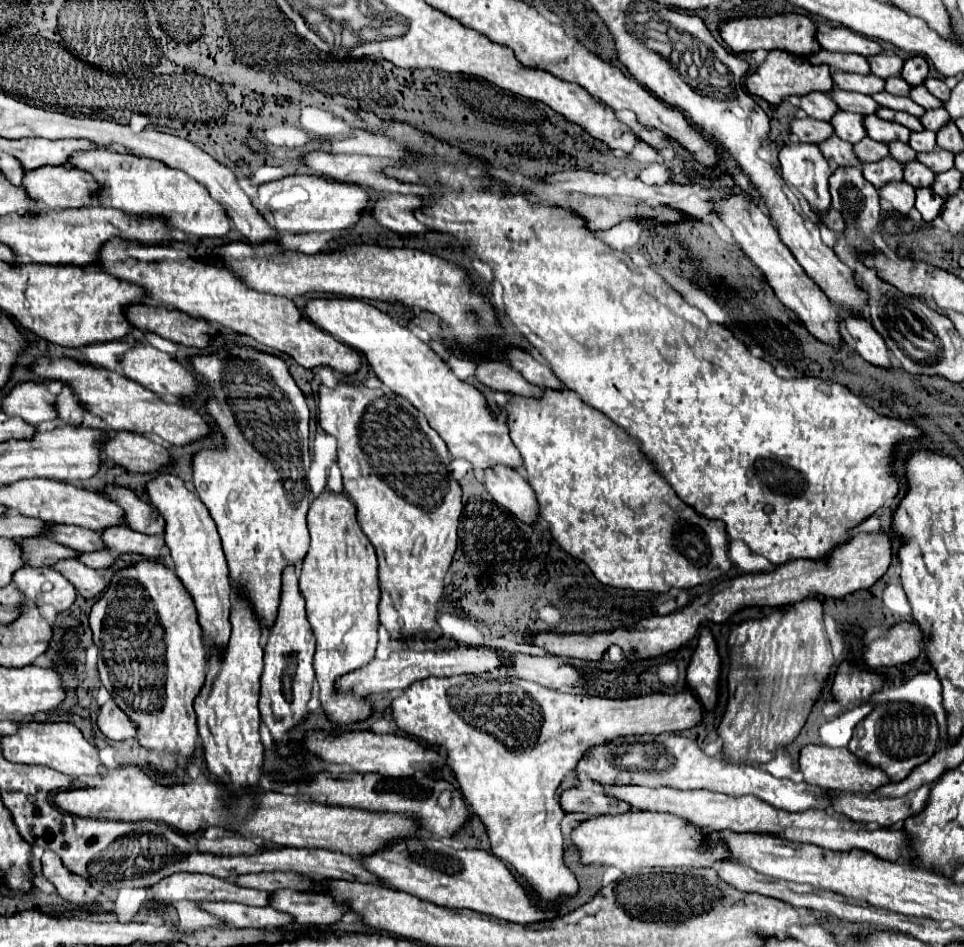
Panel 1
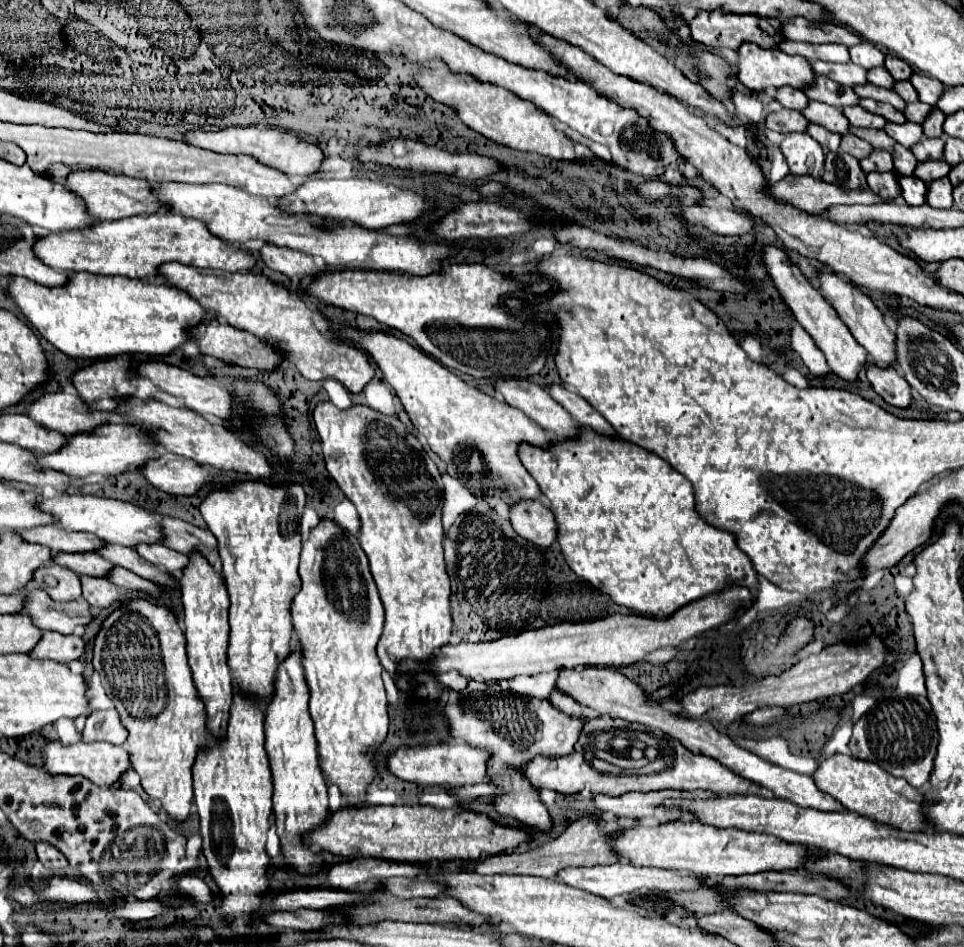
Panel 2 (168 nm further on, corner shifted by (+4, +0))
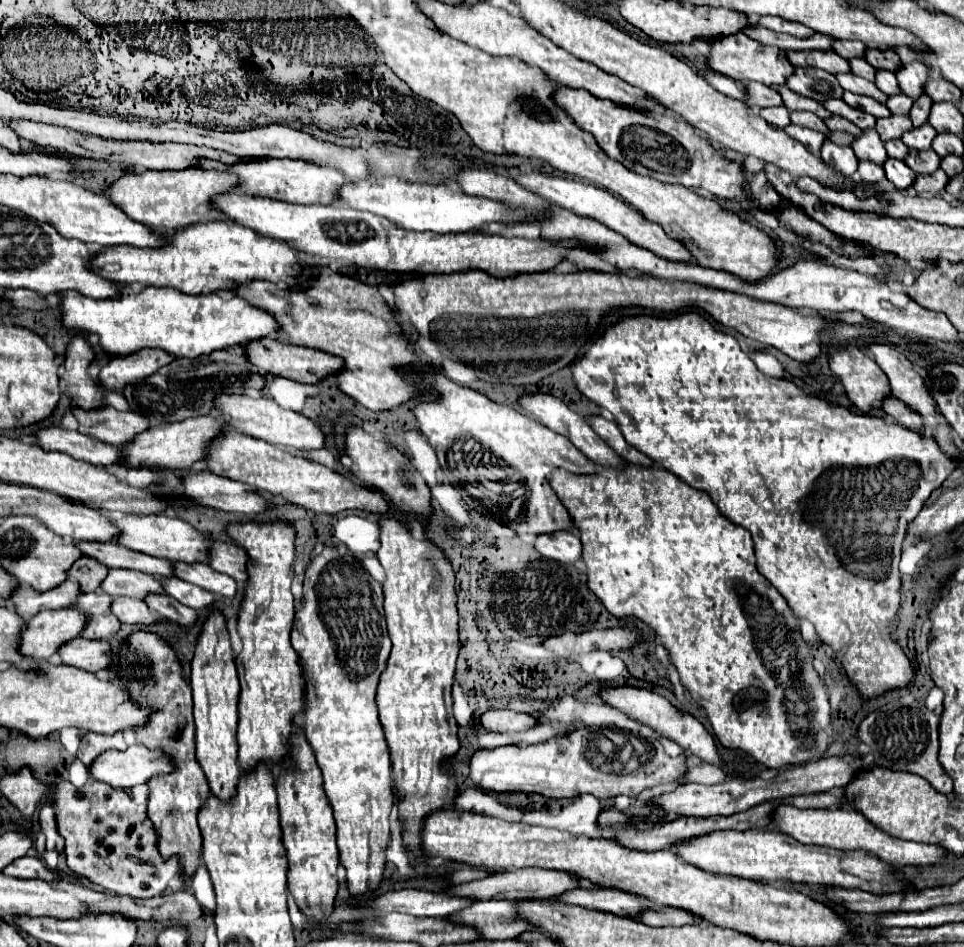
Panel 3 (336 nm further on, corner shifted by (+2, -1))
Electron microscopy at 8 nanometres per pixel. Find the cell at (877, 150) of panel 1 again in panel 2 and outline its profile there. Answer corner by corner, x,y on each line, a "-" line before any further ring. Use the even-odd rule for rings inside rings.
847,134
847,136
843,136
843,140
841,140
841,148
843,148
843,152
855,156
857,160
863,160
863,158
867,158
867,156
873,152
873,146
867,144
865,140
859,140
855,134

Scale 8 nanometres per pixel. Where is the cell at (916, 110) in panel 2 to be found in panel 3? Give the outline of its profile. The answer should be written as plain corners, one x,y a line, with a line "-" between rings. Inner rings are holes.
891,95
889,99
887,99
887,109
891,111
891,113
897,113
897,115
909,115
909,105
913,103
913,99
909,99
909,97
905,97
905,95

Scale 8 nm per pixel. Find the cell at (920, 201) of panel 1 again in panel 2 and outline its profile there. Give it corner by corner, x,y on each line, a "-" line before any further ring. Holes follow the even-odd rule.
899,176
899,184
907,204
921,206
927,202
927,184
923,184
923,180
919,180
917,176

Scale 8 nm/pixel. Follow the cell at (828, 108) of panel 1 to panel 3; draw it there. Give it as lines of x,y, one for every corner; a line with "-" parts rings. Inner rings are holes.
745,83
745,103
757,105
757,107
771,107
771,105
783,105
777,91
773,91
767,85
761,83

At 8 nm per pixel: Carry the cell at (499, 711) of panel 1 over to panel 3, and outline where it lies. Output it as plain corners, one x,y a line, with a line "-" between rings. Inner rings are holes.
491,709
487,711
483,717
481,717
481,723
485,729
489,731
499,731
499,733
505,733
505,731
523,731
523,729
529,729
533,727
537,721
525,713
517,713
517,711
509,711
509,709

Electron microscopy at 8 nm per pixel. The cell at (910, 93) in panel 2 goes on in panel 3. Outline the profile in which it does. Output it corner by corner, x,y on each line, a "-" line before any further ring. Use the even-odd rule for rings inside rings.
879,69
877,71
877,77
875,77
875,85
887,93
887,95
893,95
893,93
899,93
897,89
897,79
895,79
895,73
891,71
885,71
885,69

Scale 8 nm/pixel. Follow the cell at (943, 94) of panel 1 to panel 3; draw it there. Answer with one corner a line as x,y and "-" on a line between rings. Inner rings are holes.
913,59
909,63
901,63
901,67
895,71
897,83
901,93
907,97
919,97
921,95
921,85
927,81
927,69
921,65
921,61

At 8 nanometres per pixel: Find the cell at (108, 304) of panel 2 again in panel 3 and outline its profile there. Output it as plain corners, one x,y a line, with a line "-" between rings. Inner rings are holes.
125,287
125,297
121,297
121,301
93,301
91,297
81,297
81,293
63,293
61,309
65,327
97,335
101,347
111,355
131,355
145,347
159,347
175,357
193,359
219,349
241,347
279,331
279,323
269,311
237,295
227,297
209,293
197,297
171,287
147,287
141,293
133,293

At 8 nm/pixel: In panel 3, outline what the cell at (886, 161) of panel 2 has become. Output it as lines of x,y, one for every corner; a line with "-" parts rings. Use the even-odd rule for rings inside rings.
865,129
863,133
859,133
855,137
855,141
851,143
851,147
853,147
857,159
867,159
867,161
873,161
877,165
881,165
881,161
887,159
883,141
877,137
875,129

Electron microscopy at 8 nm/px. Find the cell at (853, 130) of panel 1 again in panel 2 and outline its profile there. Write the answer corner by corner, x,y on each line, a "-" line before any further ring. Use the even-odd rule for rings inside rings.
811,102
807,106
807,112
803,112
803,116
809,122
827,128
829,132
839,132
841,136
847,136
849,134
849,120
845,118
845,114
839,108
833,108
829,104

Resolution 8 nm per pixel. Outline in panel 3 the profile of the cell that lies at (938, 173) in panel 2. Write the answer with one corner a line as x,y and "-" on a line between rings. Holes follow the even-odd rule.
909,149
905,157
905,165
911,167
915,173
933,173
939,169
939,161
941,157
933,153
933,149
925,149
925,151

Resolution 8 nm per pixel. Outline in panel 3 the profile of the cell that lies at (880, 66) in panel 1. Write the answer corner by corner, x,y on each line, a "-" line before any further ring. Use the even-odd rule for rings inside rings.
835,39
833,41
833,51
839,53
841,57
863,57
865,53
865,45
861,45
861,41
841,41

